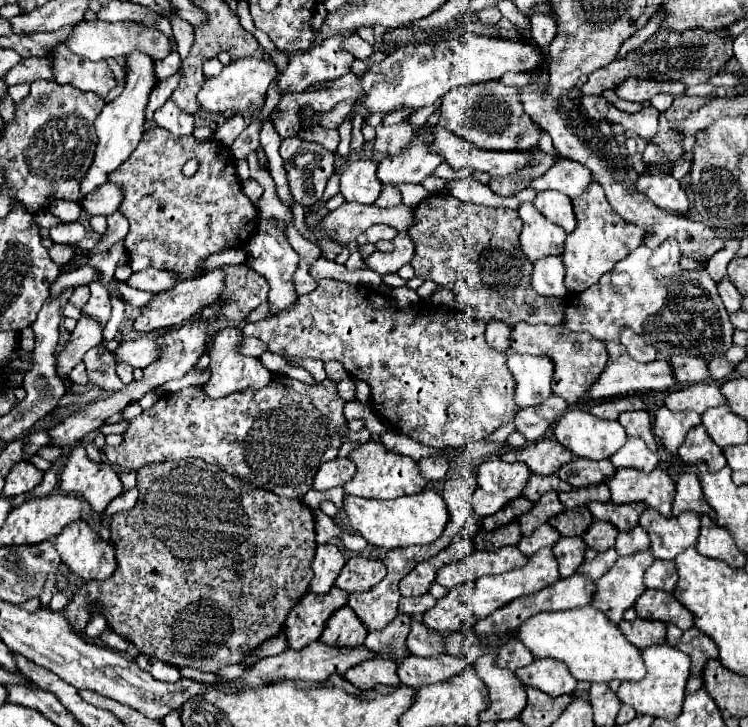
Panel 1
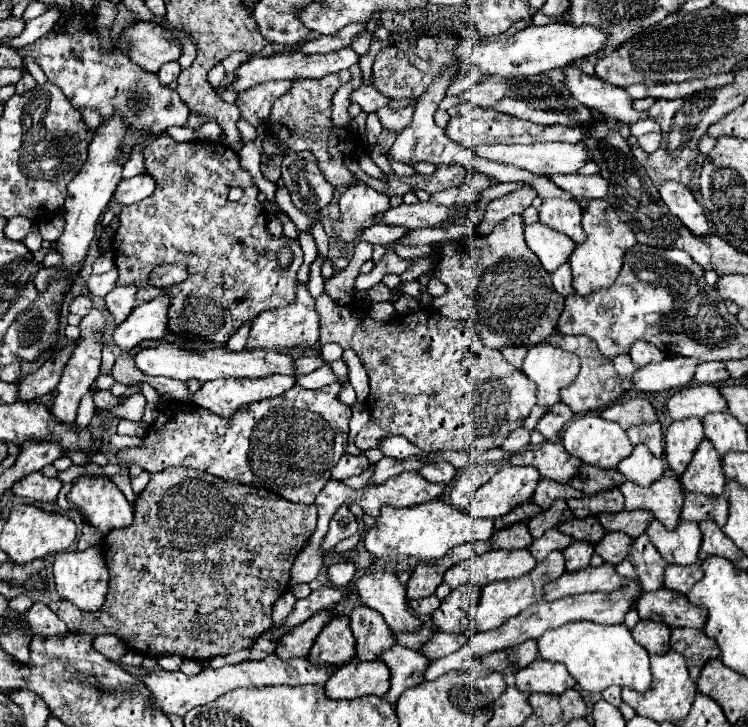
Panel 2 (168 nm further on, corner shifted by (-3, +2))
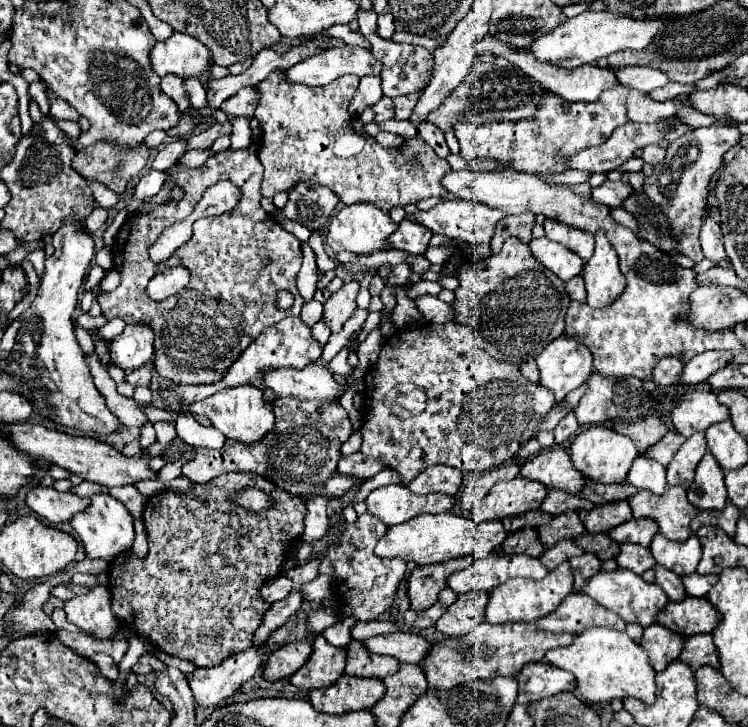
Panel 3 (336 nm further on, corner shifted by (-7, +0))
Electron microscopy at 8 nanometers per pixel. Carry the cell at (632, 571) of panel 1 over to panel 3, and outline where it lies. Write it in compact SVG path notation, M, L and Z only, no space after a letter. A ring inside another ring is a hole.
M569 594L553 614L537 620L537 626L545 632L583 632L595 626L625 632L625 622L617 614L595 604L585 594Z

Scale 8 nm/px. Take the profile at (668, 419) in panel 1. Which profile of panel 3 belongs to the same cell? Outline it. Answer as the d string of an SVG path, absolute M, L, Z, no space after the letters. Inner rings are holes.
M697 432L691 438L687 438L687 442L679 448L671 464L667 466L669 486L689 488L689 484L693 484L693 478L695 478L695 468L705 454L707 454L707 442L703 432Z

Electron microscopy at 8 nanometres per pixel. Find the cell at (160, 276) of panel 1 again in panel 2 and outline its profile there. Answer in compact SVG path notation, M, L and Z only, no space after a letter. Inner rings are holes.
M127 284L127 286L117 286L117 288L113 288L113 290L105 296L107 310L111 312L111 316L115 318L117 324L121 324L121 322L129 316L129 312L135 308L135 304L137 304L137 292L139 292L137 286Z

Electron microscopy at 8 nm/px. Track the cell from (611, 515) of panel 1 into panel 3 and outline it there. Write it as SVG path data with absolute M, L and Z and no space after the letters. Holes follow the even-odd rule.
M631 518L629 522L623 522L621 526L615 526L609 536L619 542L619 544L639 544L639 546L649 546L653 536L659 532L657 522L651 518Z

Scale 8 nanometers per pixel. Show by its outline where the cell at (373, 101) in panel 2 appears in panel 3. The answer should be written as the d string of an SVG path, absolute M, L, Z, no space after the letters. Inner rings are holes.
M383 96L383 98L373 106L373 110L375 110L375 122L377 122L377 124L381 124L381 122L385 122L385 120L391 120L391 118L393 118L393 100Z

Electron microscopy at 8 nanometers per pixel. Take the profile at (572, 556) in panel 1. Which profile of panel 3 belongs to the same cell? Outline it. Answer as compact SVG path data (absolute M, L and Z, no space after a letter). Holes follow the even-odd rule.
M583 554L577 558L569 560L573 574L575 574L575 592L581 592L581 586L585 586L585 582L597 574L597 570L601 570L601 560L597 560L597 556L593 554Z

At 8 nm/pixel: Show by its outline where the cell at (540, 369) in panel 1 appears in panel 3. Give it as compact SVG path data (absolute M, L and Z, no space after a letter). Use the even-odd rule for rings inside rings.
M563 334L545 346L537 356L537 366L541 372L541 386L555 392L557 402L561 402L571 390L579 388L593 370L593 358L587 346L581 346L577 338Z

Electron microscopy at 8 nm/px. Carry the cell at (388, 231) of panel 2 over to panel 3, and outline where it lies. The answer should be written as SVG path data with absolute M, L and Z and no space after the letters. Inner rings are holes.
M403 220L399 224L399 228L391 234L389 242L393 248L409 252L409 254L425 254L429 240L431 240L433 232L429 228L425 228L423 224L411 222L411 220Z

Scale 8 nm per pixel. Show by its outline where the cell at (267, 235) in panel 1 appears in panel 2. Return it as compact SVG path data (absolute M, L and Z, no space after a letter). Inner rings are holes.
M295 282L295 284L297 284L297 292L295 292L293 304L287 304L285 308L261 312L261 316L257 316L257 320L253 320L247 348L269 348L269 350L283 352L289 346L309 346L309 348L317 346L319 316L315 312L315 300L303 282Z

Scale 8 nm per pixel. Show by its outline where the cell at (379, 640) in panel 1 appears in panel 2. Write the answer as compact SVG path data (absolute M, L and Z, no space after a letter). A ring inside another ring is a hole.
M395 644L393 648L381 652L379 658L391 670L391 688L385 696L391 704L395 704L399 700L403 690L413 688L423 682L423 672L429 664L429 660L425 660L425 656L421 656L421 652L405 648L401 644Z

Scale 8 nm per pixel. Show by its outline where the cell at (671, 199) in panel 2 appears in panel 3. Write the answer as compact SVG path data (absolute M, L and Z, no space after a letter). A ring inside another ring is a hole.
M709 216L703 218L703 228L701 228L699 240L701 240L701 248L703 248L703 254L707 260L711 260L711 262L725 262L727 260L721 228Z

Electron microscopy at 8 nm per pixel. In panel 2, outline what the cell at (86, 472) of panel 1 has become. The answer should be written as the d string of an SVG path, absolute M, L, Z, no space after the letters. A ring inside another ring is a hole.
M83 474L73 480L69 498L83 508L87 522L99 528L103 534L133 522L131 504L109 478Z

